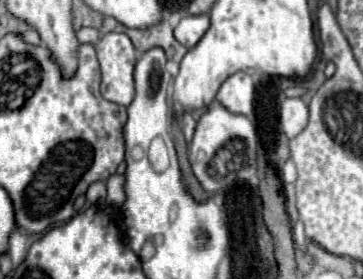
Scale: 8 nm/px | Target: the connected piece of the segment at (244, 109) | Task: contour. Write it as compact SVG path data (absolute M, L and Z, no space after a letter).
M234 73L228 77L220 91L216 93L216 101L222 103L228 111L238 115L252 115L254 113L254 83L252 77L246 73Z

